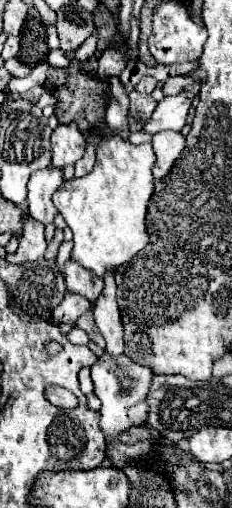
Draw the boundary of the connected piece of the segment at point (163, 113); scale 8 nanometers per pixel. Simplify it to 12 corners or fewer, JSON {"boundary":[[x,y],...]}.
{"boundary":[[198,85],[164,97],[144,133],[182,131]]}

